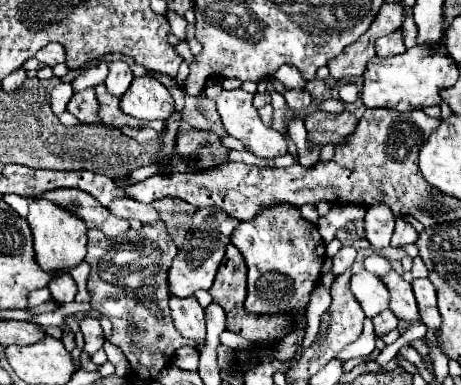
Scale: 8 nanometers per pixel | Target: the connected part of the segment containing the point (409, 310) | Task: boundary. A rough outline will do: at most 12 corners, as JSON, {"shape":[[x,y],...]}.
{"shape":[[397,272],[381,280],[391,292],[389,308],[407,322],[419,322],[411,284]]}

